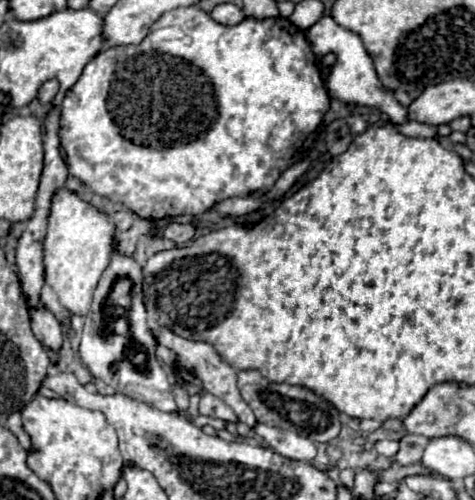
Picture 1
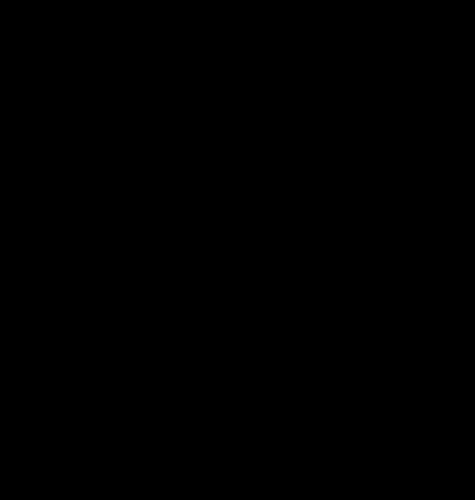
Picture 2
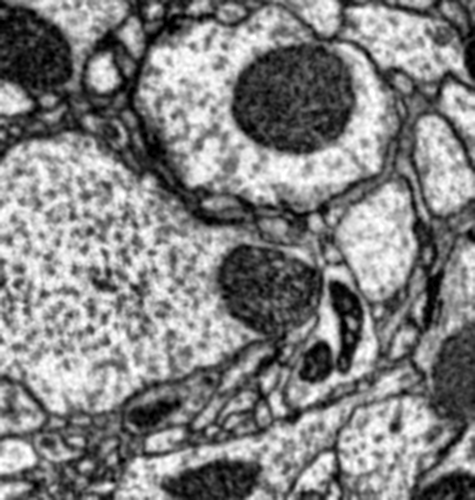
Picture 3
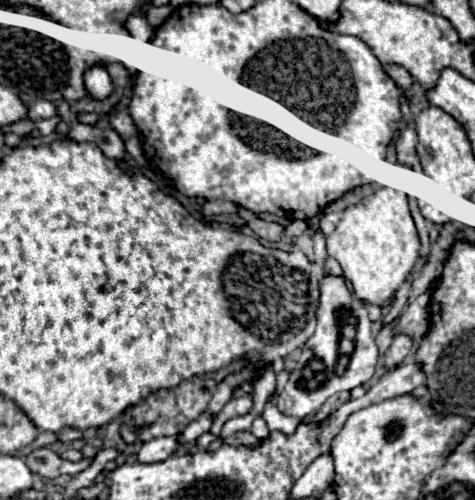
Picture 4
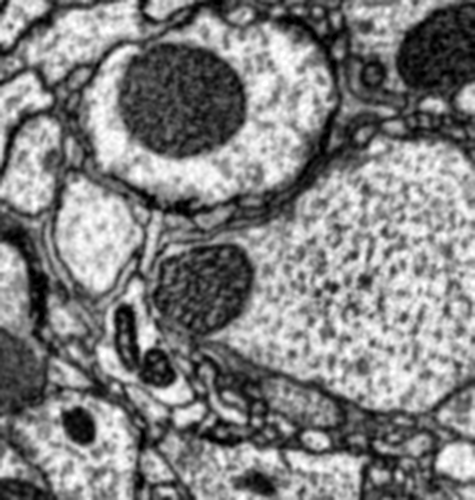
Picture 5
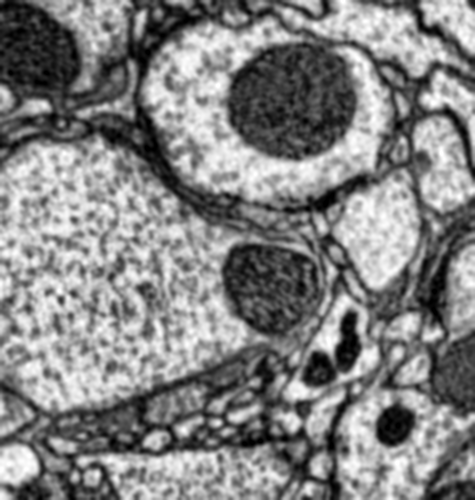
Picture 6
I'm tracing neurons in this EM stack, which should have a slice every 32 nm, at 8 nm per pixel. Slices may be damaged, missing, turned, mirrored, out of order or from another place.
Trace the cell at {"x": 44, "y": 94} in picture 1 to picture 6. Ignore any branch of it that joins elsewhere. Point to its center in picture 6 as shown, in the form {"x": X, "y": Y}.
{"x": 396, "y": 78}

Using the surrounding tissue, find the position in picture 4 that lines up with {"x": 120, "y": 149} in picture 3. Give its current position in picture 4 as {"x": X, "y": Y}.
{"x": 116, "y": 158}

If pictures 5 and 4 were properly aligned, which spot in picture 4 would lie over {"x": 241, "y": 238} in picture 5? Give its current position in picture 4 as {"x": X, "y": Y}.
{"x": 231, "y": 242}

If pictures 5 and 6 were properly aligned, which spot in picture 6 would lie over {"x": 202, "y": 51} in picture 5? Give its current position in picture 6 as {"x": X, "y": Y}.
{"x": 272, "y": 51}

